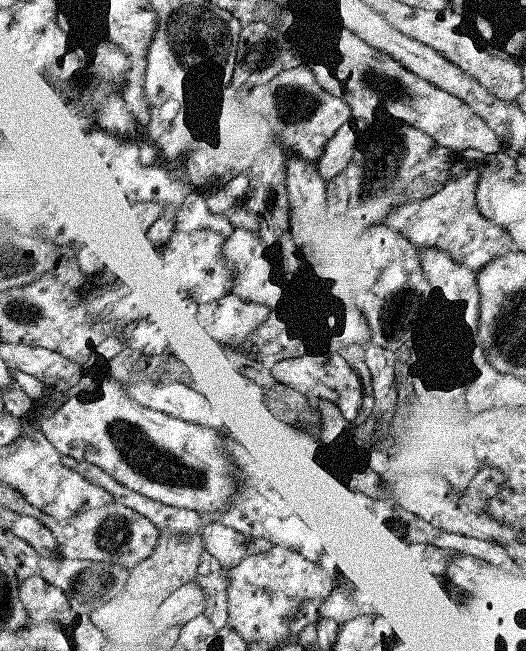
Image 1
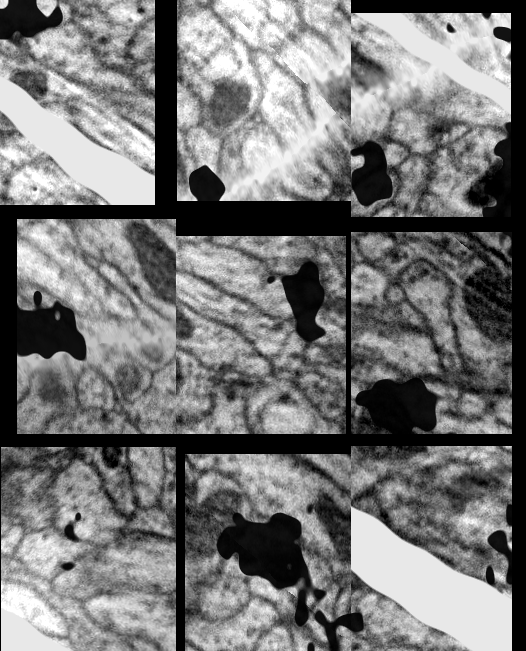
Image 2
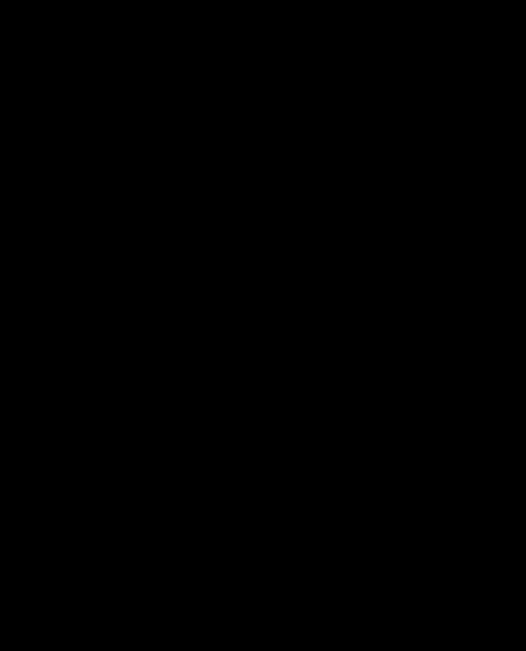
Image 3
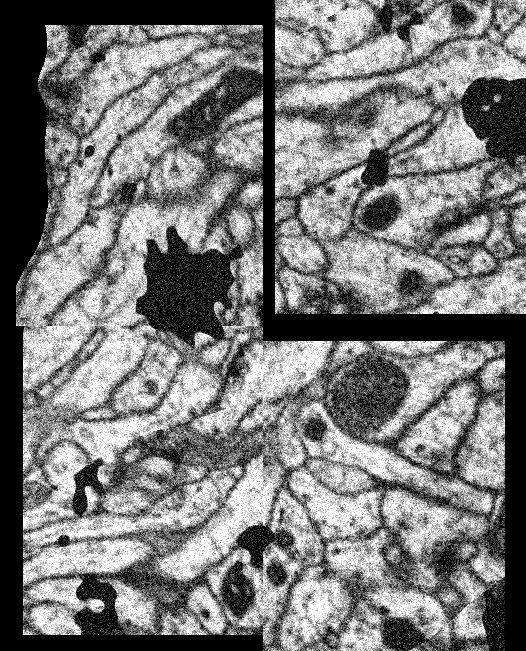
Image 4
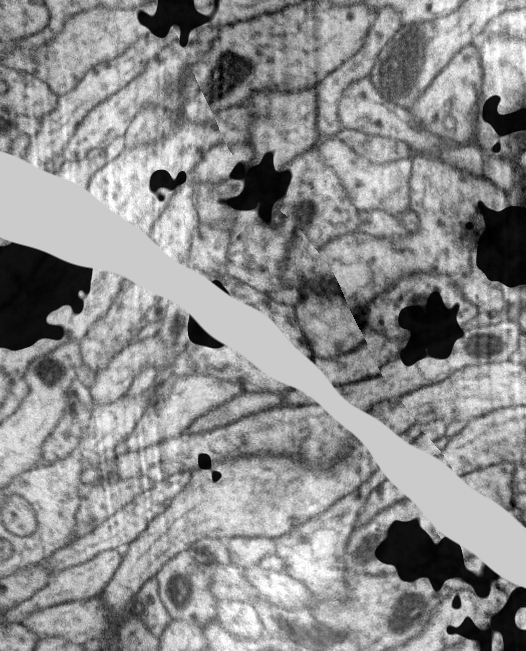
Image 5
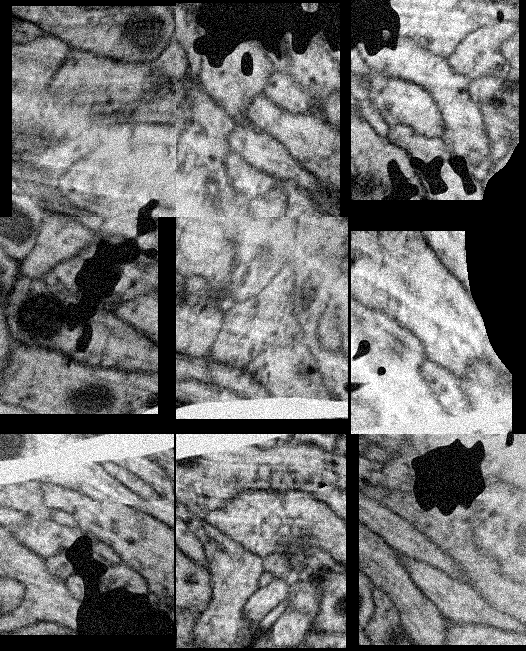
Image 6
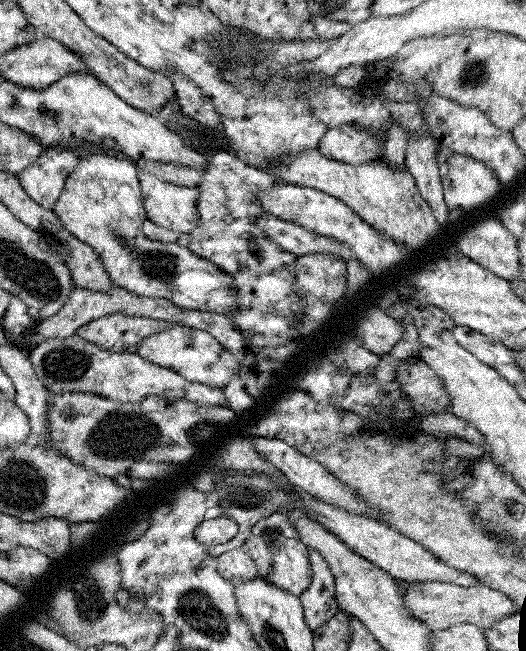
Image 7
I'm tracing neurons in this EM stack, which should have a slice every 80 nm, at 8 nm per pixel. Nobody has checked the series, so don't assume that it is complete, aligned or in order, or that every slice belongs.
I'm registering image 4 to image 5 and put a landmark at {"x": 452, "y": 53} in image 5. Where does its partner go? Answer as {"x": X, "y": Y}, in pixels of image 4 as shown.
{"x": 440, "y": 394}

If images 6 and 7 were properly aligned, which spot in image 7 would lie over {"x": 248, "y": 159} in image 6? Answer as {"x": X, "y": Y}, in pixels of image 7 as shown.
{"x": 301, "y": 217}

